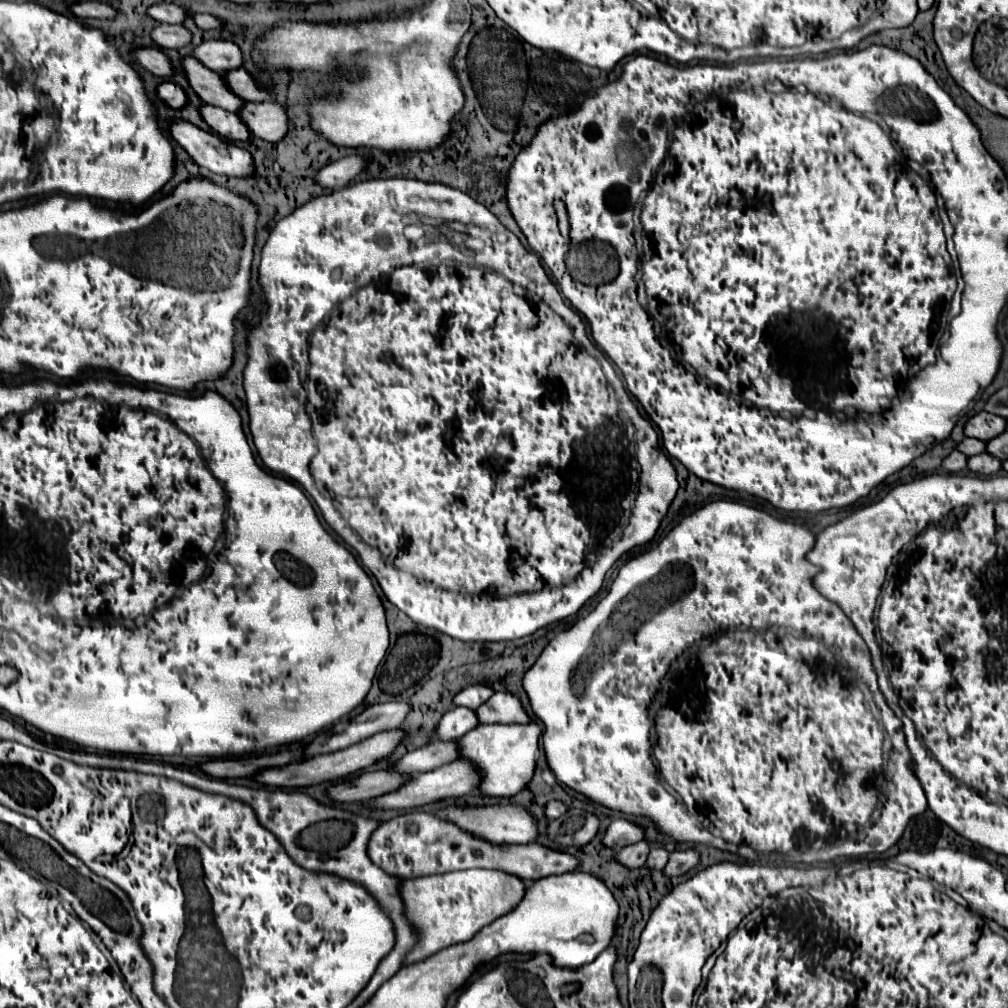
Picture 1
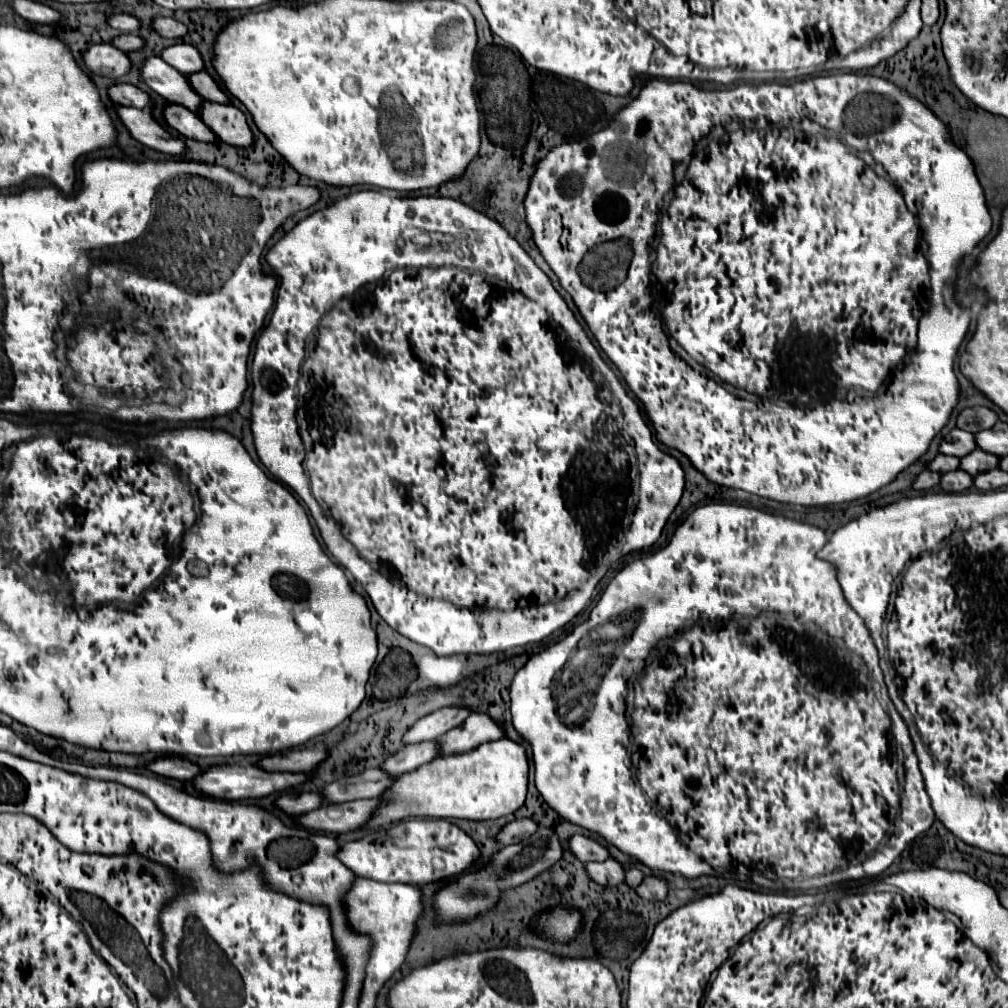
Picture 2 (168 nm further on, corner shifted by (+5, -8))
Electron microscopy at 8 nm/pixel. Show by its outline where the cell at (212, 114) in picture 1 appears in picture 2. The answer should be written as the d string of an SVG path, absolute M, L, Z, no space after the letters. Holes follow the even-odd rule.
M169 104L169 108L165 110L165 120L171 128L175 128L185 138L213 142L213 144L221 142L219 136L215 136L215 132L211 132L211 128L207 124L203 124L203 120L197 116L197 112L191 112L181 104Z

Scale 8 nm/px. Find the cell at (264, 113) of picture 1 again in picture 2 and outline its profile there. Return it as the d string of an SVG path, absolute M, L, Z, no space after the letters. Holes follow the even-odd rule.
M203 102L199 108L199 116L221 138L221 142L239 148L247 148L253 144L253 132L247 126L247 118L239 108L231 104Z

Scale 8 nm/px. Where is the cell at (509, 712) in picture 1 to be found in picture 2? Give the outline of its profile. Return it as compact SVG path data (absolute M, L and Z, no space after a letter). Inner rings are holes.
M473 712L463 724L441 736L441 754L467 752L483 742L501 740L503 736L505 730L497 724L497 720L485 712Z

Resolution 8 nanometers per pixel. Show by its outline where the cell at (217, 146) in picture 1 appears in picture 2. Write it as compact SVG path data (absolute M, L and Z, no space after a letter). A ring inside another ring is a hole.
M117 108L119 118L123 120L123 124L129 128L131 136L135 140L139 140L141 144L155 148L163 154L171 154L171 156L183 156L187 152L187 144L175 136L169 134L169 130L165 126L161 126L149 110L137 110L137 108Z

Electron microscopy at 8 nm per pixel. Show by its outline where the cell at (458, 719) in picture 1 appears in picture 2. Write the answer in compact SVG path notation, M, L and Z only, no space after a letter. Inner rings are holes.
M439 740L407 744L397 754L393 754L385 760L383 770L387 770L393 776L401 776L405 772L411 772L411 770L419 768L421 764L427 764L427 762L435 760L439 754L441 754L441 742Z

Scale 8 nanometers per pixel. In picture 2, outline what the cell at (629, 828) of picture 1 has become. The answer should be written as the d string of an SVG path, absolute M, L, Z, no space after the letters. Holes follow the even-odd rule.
M575 834L571 840L569 840L569 850L581 860L581 862L591 862L591 860L597 860L597 862L603 862L609 858L609 848L603 846L601 842L589 838L589 836L583 836L583 834Z

